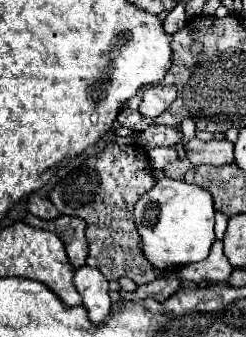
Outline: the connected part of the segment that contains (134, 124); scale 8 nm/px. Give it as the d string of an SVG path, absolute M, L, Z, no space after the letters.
M141 88L139 94L129 100L129 108L123 110L123 112L117 116L117 122L119 122L121 126L133 130L133 132L139 132L139 130L145 128L145 118L143 118L143 116L139 114L139 110L137 110L137 108L139 108L139 102L141 102L143 90L145 90L145 88Z

